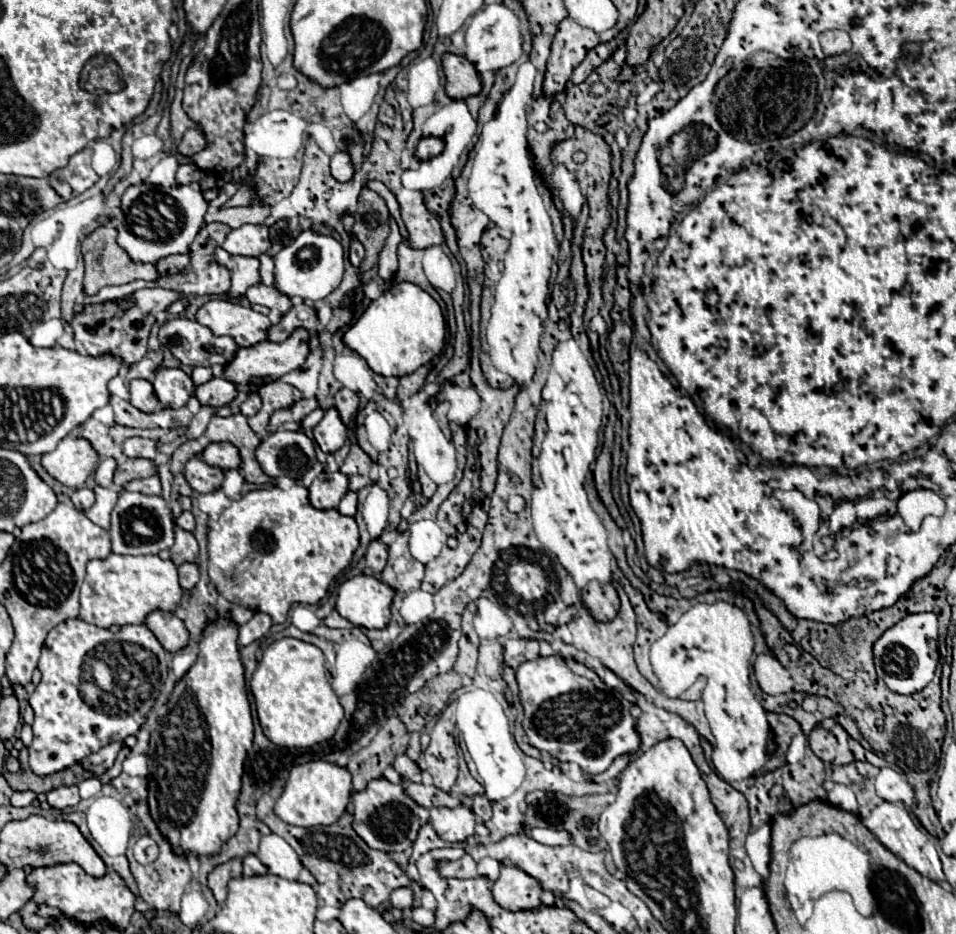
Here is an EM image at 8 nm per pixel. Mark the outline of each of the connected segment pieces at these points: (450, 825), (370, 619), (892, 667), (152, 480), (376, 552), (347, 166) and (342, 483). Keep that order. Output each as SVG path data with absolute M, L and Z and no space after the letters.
M458 804L454 808L430 808L430 824L446 842L464 842L474 834L476 816L472 808Z
M354 576L340 584L336 612L348 622L364 628L386 628L394 590L374 576Z
M934 612L908 614L898 624L890 626L872 646L874 666L878 676L892 692L914 694L922 690L934 676L938 664L938 616Z
M152 474L148 478L128 482L124 488L126 490L138 490L142 494L160 494L160 478L158 478L158 474Z
M372 540L364 558L366 558L366 564L374 570L374 574L380 574L384 570L384 566L386 566L388 550L384 548L384 544L380 540Z
M338 150L336 154L332 154L330 170L338 182L350 182L354 176L354 166L352 166L350 154L346 150Z
M324 472L318 478L314 478L314 482L308 486L308 502L320 510L338 508L346 492L348 492L348 478L344 474Z

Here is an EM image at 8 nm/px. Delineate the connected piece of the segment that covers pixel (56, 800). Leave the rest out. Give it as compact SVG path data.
M62 786L62 788L48 792L46 796L48 796L48 804L58 810L66 810L80 802L80 794L78 794L76 786Z

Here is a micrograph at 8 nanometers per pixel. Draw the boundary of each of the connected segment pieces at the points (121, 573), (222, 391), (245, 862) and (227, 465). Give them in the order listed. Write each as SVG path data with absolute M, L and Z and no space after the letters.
M110 552L106 558L90 560L86 566L86 580L80 590L80 614L78 618L90 622L98 628L110 626L126 626L126 624L144 624L144 618L152 610L168 610L172 612L182 598L182 588L178 584L178 568L170 560L162 560L160 556L120 556Z
M212 378L200 386L196 386L194 396L198 398L198 402L202 406L212 406L212 408L222 408L226 404L230 404L236 398L238 390L236 384L228 382L226 378Z
M246 854L242 858L242 868L244 868L244 876L254 876L254 874L266 874L266 866L262 866L262 862L254 856L254 854Z
M212 442L208 444L202 454L206 464L222 468L222 470L230 470L230 468L238 468L238 450L230 444L230 442Z

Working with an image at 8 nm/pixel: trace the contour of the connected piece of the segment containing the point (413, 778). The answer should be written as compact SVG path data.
M406 754L402 756L396 756L394 760L394 770L408 782L422 782L422 774L420 774L420 768L416 766L416 762L412 762Z

